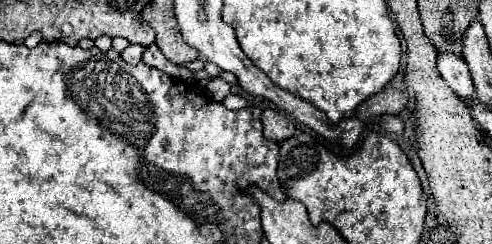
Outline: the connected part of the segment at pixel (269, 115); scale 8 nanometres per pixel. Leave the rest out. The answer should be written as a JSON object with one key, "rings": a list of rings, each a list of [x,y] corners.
{"rings":[[[272,108],[262,112],[262,124],[264,124],[264,136],[274,142],[288,140],[296,130],[294,122],[288,116],[284,116],[282,112],[272,110]]]}

